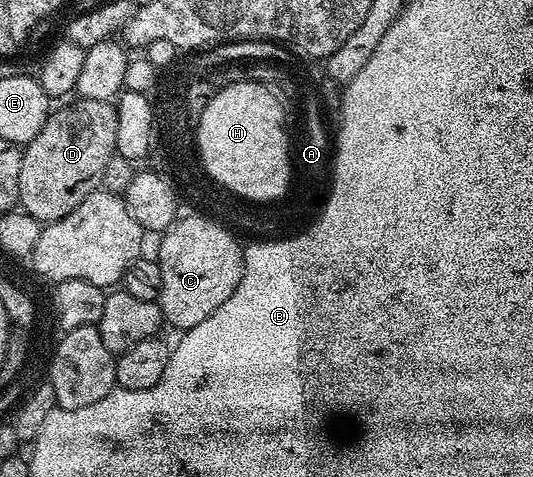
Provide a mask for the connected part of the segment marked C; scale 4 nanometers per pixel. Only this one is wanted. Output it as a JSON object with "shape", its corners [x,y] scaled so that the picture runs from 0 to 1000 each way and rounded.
{"shape":[[[379,449],[371,459],[355,461],[341,451],[298,495],[302,514],[291,543],[298,574],[306,574],[298,631],[302,660],[308,677],[330,692],[373,683],[381,667],[396,667],[396,658],[403,658],[403,650],[441,616],[441,600],[448,600],[448,583],[456,583],[456,560],[448,553],[456,522],[448,516],[447,497],[400,457]]]}

